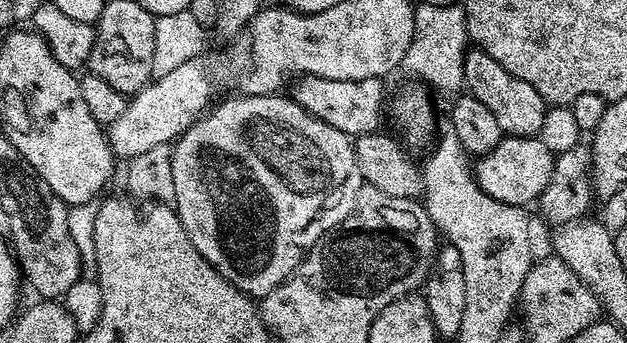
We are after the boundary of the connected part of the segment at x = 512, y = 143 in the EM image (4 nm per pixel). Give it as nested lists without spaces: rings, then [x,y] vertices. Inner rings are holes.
[[[504,136],[494,150],[479,157],[474,164],[476,185],[490,194],[498,202],[512,204],[515,208],[524,208],[528,203],[539,201],[550,182],[554,170],[554,154],[542,146],[536,136]]]

